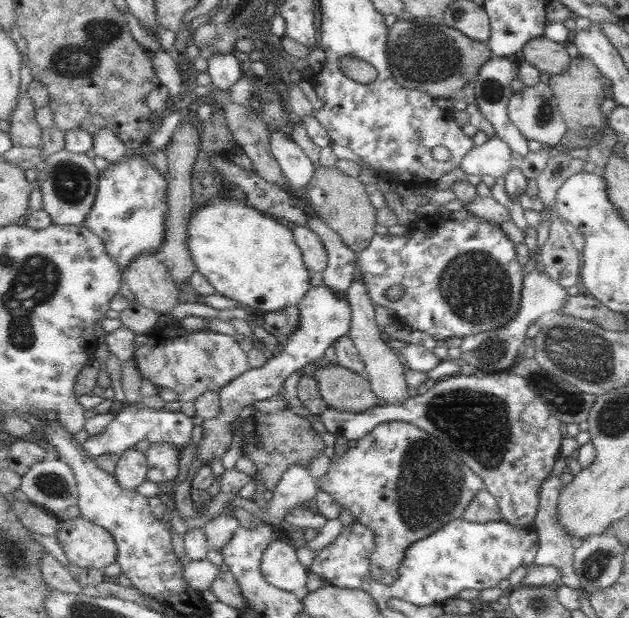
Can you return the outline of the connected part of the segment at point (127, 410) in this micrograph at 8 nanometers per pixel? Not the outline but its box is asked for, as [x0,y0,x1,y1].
[82,402,195,460]

